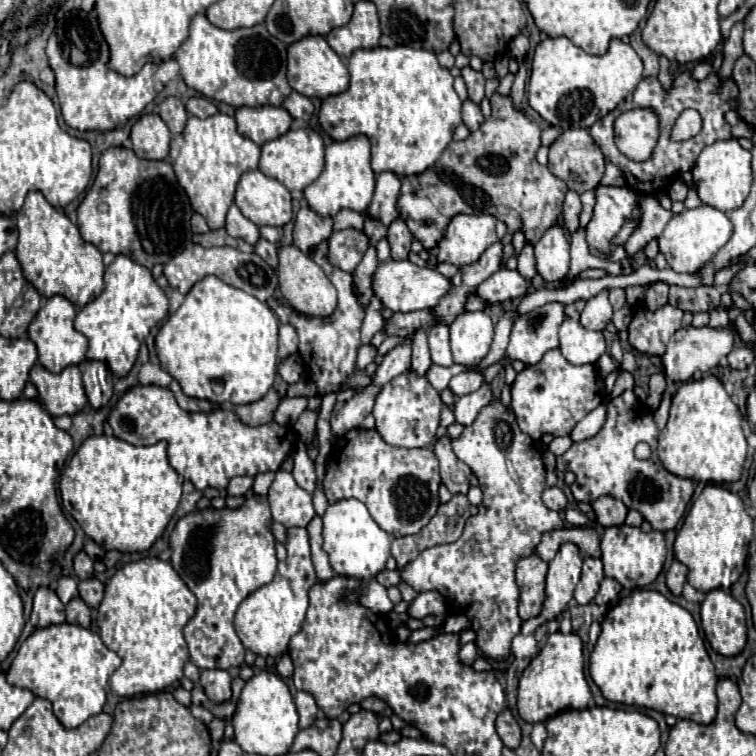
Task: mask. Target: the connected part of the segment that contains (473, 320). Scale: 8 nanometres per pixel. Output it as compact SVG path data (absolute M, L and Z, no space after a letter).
M466 311L450 325L450 347L454 363L478 365L492 343L494 325L484 311Z

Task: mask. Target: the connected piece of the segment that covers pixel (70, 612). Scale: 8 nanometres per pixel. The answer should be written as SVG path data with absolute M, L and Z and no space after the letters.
M76 597L66 605L66 623L72 625L80 625L80 627L90 627L90 609L86 607L86 603Z

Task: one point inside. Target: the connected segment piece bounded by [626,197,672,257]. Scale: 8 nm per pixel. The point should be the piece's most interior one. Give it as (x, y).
(654, 218)

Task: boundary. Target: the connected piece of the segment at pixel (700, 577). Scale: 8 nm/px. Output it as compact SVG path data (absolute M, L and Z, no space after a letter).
M706 485L676 533L674 555L688 567L688 583L696 591L708 593L712 589L728 589L744 571L750 539L752 517L746 513L742 499L718 485Z

